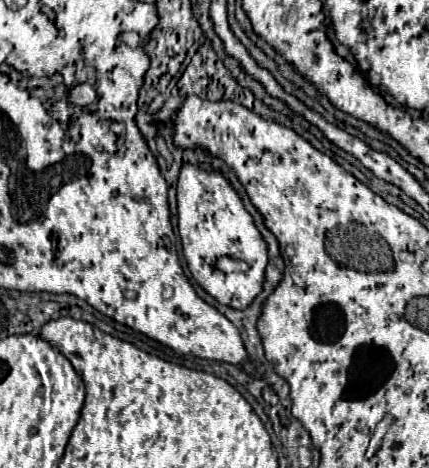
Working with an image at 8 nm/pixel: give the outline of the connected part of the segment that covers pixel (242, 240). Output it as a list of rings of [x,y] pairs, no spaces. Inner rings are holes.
[[[183,164],[177,180],[177,210],[183,254],[197,284],[211,294],[219,304],[235,310],[245,310],[263,292],[267,268],[267,242],[259,234],[253,216],[245,210],[231,182],[211,168],[199,164]],[[217,256],[235,256],[249,264],[247,272],[223,274],[215,268]]]

